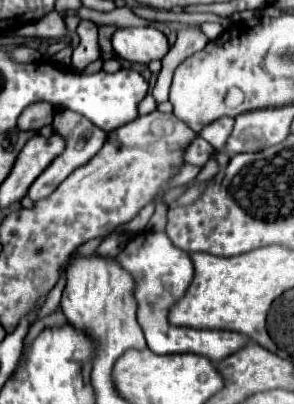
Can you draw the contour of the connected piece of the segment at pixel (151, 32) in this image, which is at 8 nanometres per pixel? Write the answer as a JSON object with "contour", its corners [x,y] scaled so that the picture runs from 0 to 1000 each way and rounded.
{"contour":[[[408,72],[381,92],[381,116],[408,146],[429,146],[449,156],[483,156],[483,161],[503,161],[524,146],[551,151],[558,136],[578,126],[571,92],[558,82],[544,82],[537,72]]]}

